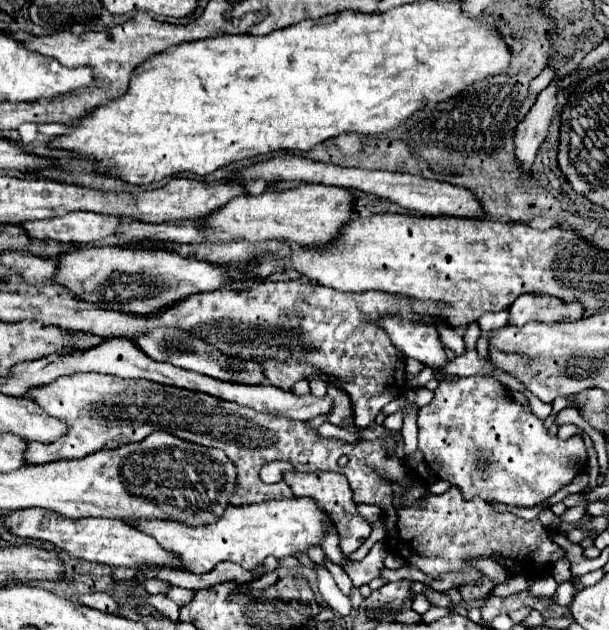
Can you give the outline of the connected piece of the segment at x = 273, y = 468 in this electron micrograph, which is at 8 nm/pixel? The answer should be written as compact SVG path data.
M274 460L274 462L262 466L260 478L266 484L274 484L274 482L280 482L282 480L282 472L286 472L286 470L294 470L292 464L284 464L282 460Z

